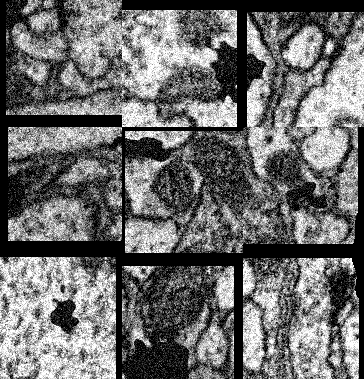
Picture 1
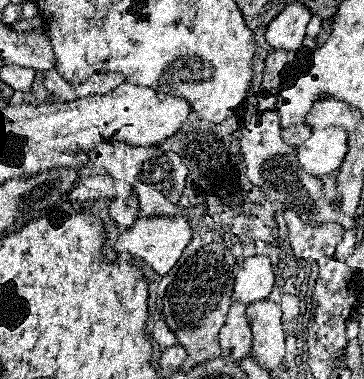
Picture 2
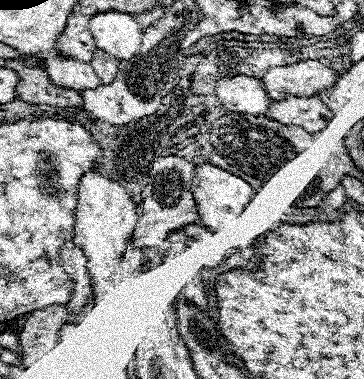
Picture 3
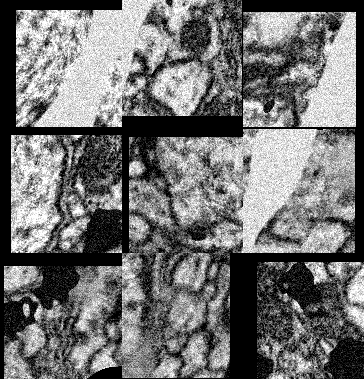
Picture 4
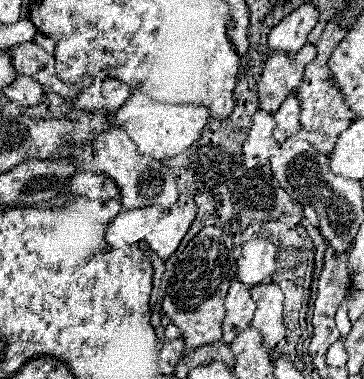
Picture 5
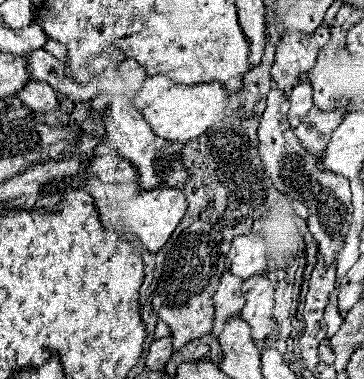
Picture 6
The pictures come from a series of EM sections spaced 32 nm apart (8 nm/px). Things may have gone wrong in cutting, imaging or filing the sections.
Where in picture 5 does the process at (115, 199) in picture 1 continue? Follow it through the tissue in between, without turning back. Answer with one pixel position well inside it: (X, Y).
(103, 212)

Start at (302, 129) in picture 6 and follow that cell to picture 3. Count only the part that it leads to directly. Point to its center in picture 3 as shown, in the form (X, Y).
(105, 66)

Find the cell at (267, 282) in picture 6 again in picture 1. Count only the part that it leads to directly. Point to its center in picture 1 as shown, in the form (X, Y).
(248, 350)

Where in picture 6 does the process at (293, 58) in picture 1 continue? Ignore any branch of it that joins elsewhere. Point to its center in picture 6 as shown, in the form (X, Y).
(307, 14)

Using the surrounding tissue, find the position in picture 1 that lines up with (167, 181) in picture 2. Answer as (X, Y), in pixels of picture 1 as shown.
(182, 191)

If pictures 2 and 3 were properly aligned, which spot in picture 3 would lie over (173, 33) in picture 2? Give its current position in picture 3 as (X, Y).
(14, 196)

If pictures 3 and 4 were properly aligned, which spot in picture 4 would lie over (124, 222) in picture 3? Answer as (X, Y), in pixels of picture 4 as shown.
(174, 21)

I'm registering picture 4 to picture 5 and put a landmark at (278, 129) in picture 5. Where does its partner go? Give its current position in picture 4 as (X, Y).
(184, 366)

